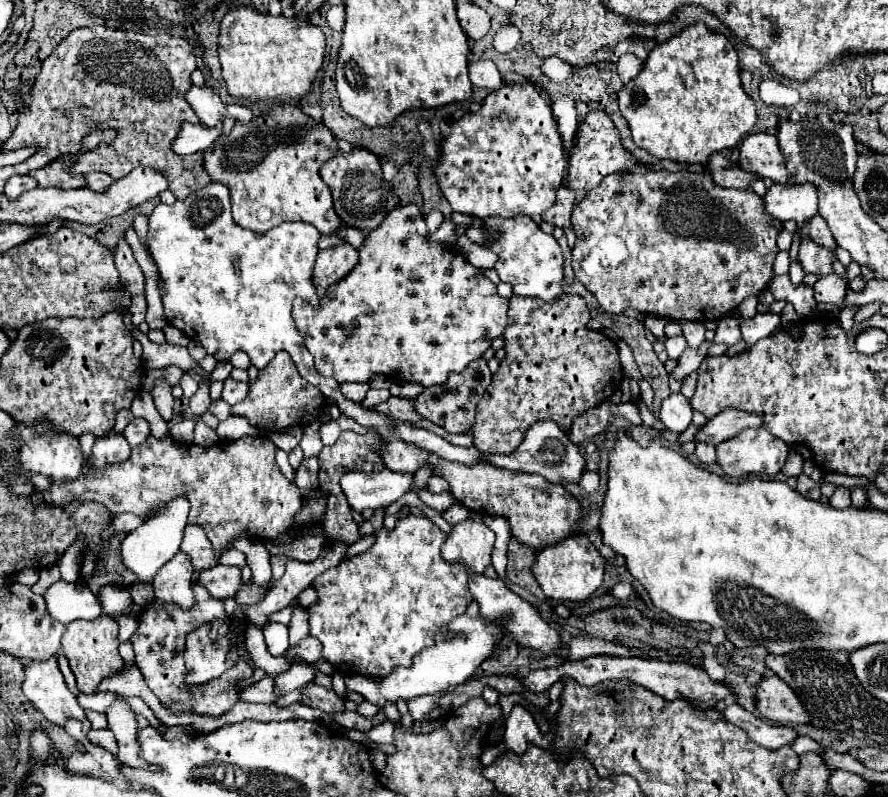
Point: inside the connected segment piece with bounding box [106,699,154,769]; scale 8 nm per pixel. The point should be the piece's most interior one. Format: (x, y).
(122, 722)

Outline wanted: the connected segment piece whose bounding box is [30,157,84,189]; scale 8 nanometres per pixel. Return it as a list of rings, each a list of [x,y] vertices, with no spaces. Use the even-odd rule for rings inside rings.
[[[60,157],[46,165],[40,171],[30,173],[34,179],[38,179],[38,187],[56,187],[56,189],[76,189],[84,187],[84,175],[72,177],[70,175],[70,161],[64,161],[66,157]]]

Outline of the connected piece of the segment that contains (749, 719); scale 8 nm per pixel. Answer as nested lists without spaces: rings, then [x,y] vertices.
[[[732,703],[730,707],[726,707],[722,711],[722,717],[726,721],[742,727],[750,735],[752,741],[756,741],[758,745],[762,745],[766,749],[778,749],[778,747],[790,745],[798,737],[792,727],[762,721],[762,719],[754,717],[750,711],[742,709],[738,703]]]

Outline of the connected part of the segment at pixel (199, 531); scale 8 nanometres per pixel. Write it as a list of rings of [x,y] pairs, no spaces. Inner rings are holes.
[[[192,523],[186,525],[180,551],[184,551],[192,559],[192,565],[196,571],[210,569],[210,565],[216,565],[220,559],[220,553],[212,547],[204,529],[200,525],[192,525]]]

